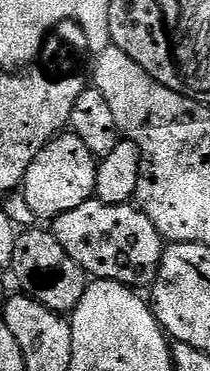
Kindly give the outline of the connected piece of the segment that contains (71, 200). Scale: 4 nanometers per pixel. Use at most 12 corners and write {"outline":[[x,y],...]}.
{"outline":[[76,134],[50,138],[23,177],[39,220],[95,197],[99,163]]}

